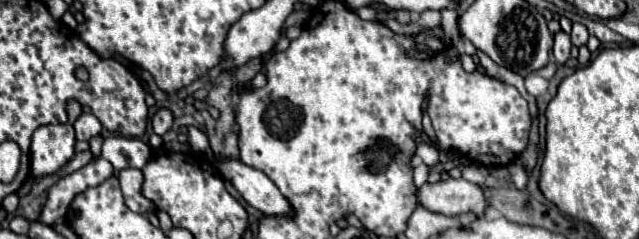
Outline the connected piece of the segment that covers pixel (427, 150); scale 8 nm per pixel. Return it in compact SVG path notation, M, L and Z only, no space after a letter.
M422 142L422 144L416 144L416 151L414 156L411 159L411 165L413 168L424 163L428 166L438 166L438 152L432 144L428 142Z

